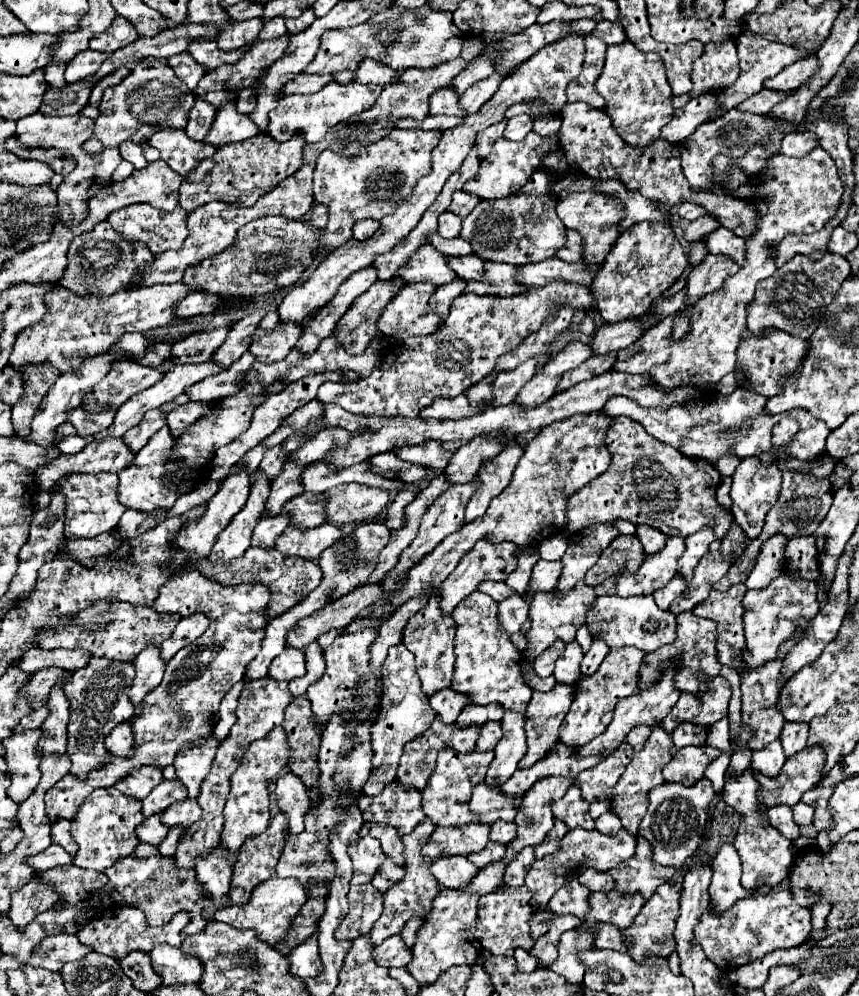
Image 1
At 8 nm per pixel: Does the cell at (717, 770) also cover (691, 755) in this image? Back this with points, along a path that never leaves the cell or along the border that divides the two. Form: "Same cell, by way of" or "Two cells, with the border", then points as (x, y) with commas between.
Two cells, with the border (707, 776), (709, 765), (712, 762), (715, 762), (716, 758), (721, 757), (721, 755), (723, 755), (724, 752)

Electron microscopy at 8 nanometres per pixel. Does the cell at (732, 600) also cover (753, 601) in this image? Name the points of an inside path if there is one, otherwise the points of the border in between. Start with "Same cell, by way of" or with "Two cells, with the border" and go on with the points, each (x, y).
Two cells, with the border (745, 665), (745, 655), (748, 653), (748, 647), (747, 645), (745, 645), (745, 608), (742, 600), (744, 600), (744, 594), (746, 594), (748, 589)

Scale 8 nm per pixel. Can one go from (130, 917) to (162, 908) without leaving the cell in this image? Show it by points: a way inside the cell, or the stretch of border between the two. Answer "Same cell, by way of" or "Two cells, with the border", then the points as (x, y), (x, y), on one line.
Two cells, with the border (126, 905), (140, 909), (141, 913), (145, 914), (145, 921), (148, 921), (148, 924), (153, 927), (164, 927), (171, 921), (175, 913), (182, 911)

